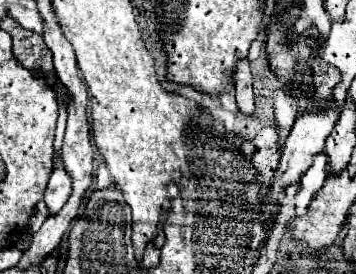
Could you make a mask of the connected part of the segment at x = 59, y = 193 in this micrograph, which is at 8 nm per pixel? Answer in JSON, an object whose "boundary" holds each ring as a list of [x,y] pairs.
{"boundary":[[[54,154],[54,166],[52,166],[52,176],[50,176],[50,182],[48,182],[48,188],[44,192],[44,202],[46,206],[50,208],[50,216],[56,214],[62,204],[66,204],[66,200],[70,198],[70,192],[72,192],[72,182],[70,182],[70,176],[66,174],[64,166],[62,166],[62,160],[58,154]]]}

